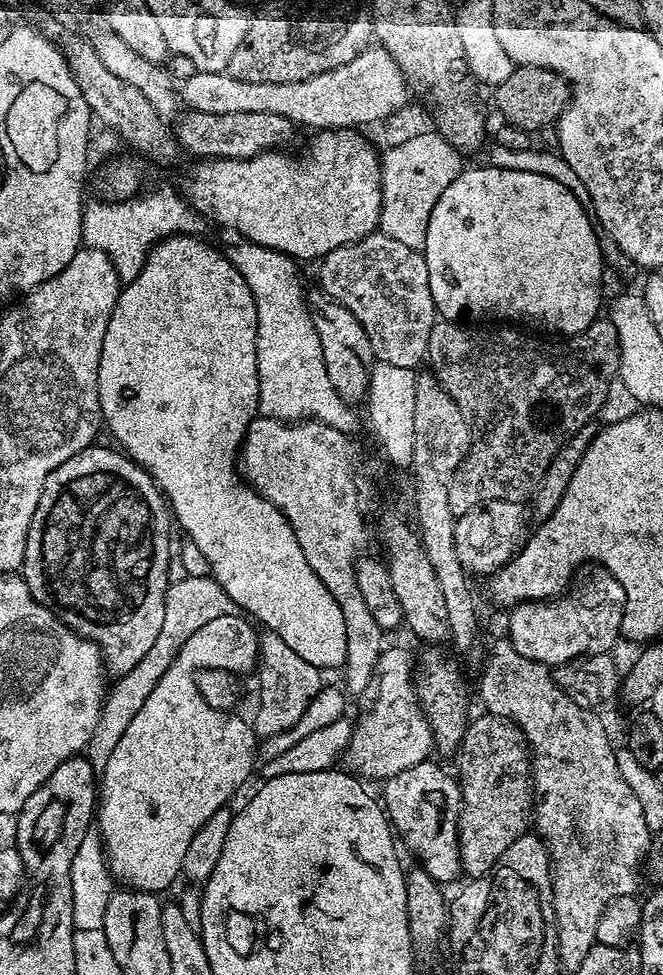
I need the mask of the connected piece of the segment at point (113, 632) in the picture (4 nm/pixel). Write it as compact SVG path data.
M89 446L78 454L74 454L46 478L42 486L42 494L38 498L38 510L34 510L34 518L30 522L30 530L26 538L22 579L38 603L52 611L71 632L77 632L83 640L96 645L107 675L109 672L109 677L115 678L134 670L134 666L142 662L146 650L150 650L150 646L154 646L154 642L158 639L158 630L162 627L162 614L164 613L164 595L169 586L167 568L170 553L168 551L172 548L171 536L172 528L174 532L174 520L160 489L152 483L152 477L139 464L129 460L123 451L115 447L112 447L113 449L96 447Z

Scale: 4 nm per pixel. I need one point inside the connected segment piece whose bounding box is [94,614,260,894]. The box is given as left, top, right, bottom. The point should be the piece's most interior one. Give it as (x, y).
(180, 760)

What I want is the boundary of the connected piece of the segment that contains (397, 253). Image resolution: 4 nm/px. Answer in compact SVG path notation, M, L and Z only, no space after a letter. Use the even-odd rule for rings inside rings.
M382 231L362 238L353 244L335 248L319 261L319 287L332 300L338 301L366 330L366 338L370 338L372 355L377 361L389 364L392 370L397 368L417 367L419 360L423 361L428 354L430 330L436 324L438 313L434 306L434 298L430 294L430 274L426 270L423 251L404 246L390 238Z

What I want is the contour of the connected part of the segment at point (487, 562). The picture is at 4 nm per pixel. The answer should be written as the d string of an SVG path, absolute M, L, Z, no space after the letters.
M491 500L487 506L471 508L466 514L455 517L452 540L456 543L458 562L465 572L473 577L488 576L491 572L499 573L511 561L521 539L520 508L515 500Z

